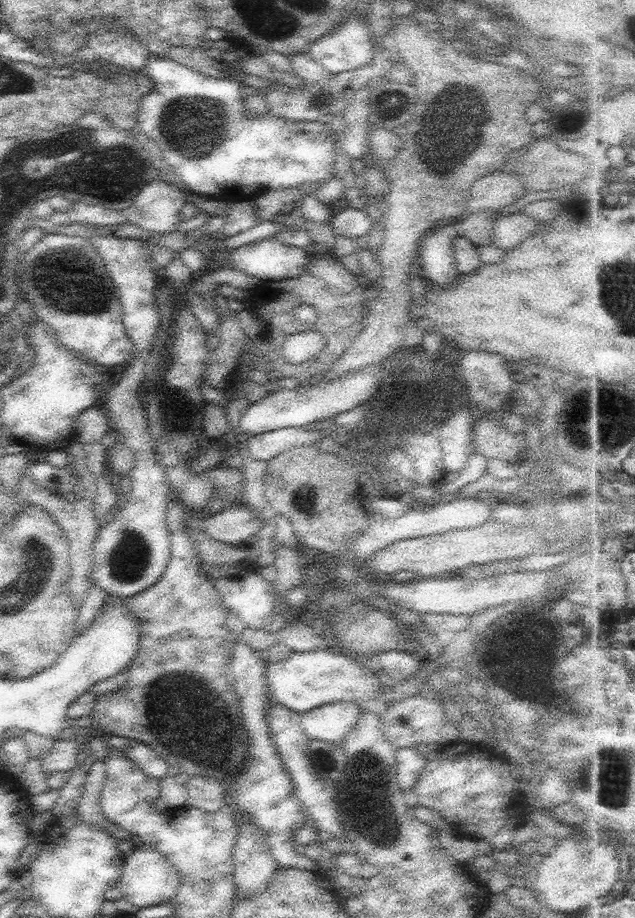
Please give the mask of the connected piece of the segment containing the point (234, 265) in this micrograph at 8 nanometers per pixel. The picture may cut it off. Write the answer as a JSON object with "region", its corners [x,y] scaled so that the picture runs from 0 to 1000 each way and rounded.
{"region":[[[430,258],[384,266],[384,269],[372,270],[361,277],[361,290],[365,293],[378,294],[387,300],[403,301],[413,307],[468,303],[480,296],[482,286],[487,283],[482,271],[450,268],[450,266],[444,266],[444,261],[431,261]]]}

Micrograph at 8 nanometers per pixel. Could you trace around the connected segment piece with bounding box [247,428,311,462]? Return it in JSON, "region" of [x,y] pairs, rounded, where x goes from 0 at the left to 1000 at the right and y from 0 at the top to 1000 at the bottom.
{"region":[[[444,466],[394,476],[389,478],[392,500],[419,503],[447,492],[454,487],[488,485],[488,476],[479,475],[472,468],[471,466],[457,473]]]}

